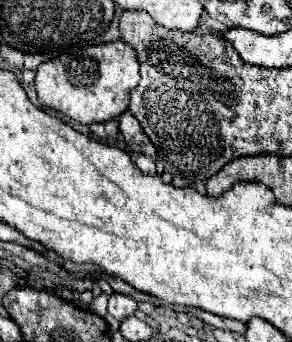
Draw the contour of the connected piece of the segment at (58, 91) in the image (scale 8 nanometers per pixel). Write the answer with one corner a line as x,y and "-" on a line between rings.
117,40
87,46
81,52
43,62
37,68
35,90
39,96
39,104
43,108
55,110
59,116
79,124
95,124
119,118
127,110
131,92
137,86
137,82
139,82
137,52
123,40

